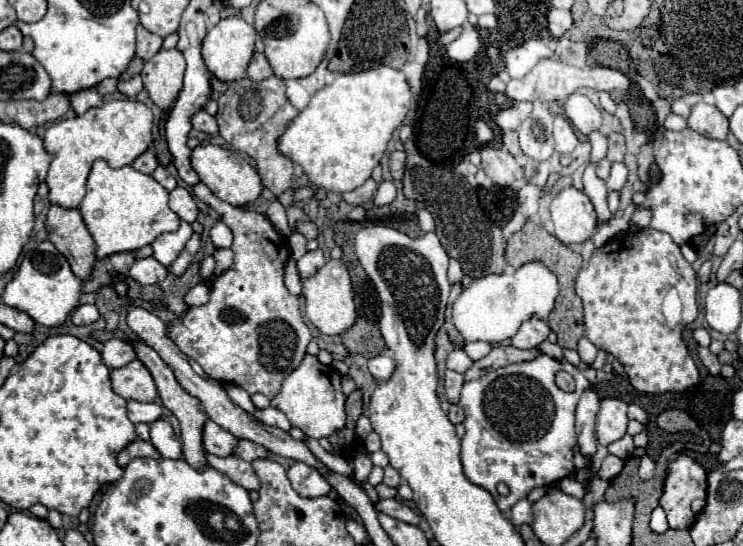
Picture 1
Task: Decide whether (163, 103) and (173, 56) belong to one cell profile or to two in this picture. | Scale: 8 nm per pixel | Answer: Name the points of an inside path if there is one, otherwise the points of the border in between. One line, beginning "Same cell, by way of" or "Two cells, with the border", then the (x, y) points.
Same cell, by way of (171, 73)

